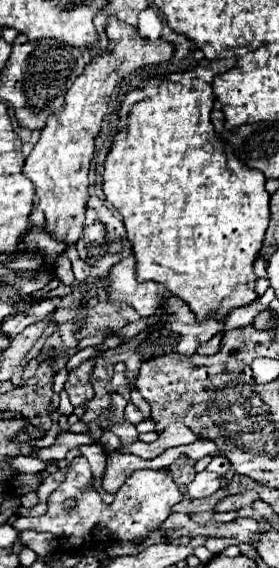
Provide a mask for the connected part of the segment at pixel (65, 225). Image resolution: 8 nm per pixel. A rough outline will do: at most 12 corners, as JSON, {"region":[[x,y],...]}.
{"region":[[108,21],[110,55],[94,57],[48,117],[22,173],[44,231],[66,243],[79,281],[90,161],[110,95],[142,65],[168,61]]}

